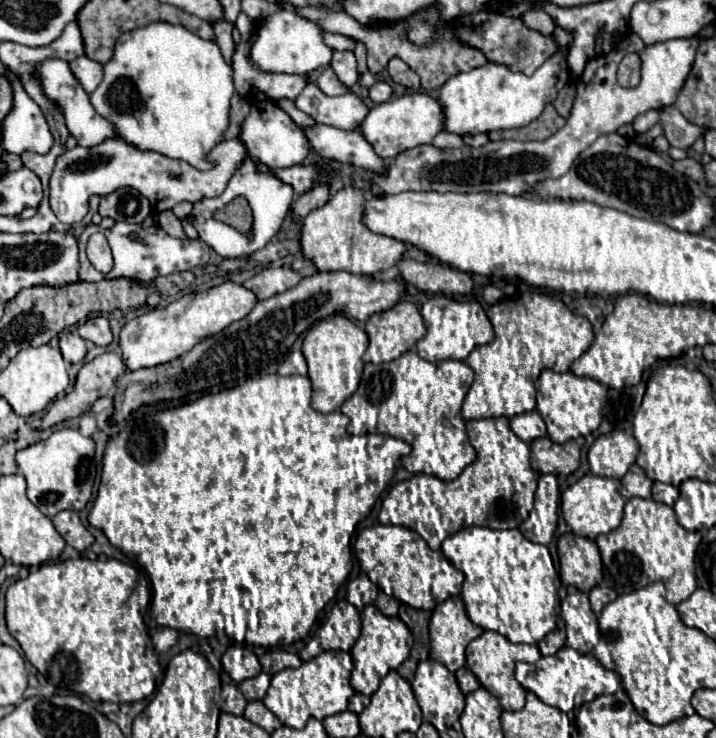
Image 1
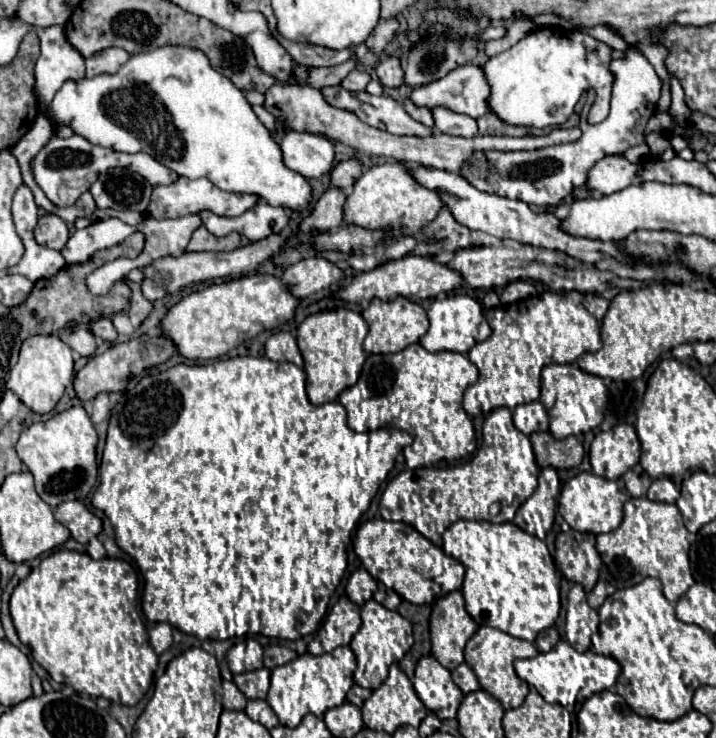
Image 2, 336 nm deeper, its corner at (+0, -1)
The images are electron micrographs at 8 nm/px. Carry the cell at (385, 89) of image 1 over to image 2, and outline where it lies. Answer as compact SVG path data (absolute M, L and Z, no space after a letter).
M388 56L386 60L382 60L382 62L376 66L376 74L378 74L382 86L388 86L388 88L402 86L404 72L402 72L402 68L400 68L400 60L394 58L394 56Z

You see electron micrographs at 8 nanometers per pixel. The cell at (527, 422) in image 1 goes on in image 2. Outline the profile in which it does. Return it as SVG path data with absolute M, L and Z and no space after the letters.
M538 400L516 406L512 410L512 416L514 416L516 428L524 434L548 430L548 414L546 414L546 408Z

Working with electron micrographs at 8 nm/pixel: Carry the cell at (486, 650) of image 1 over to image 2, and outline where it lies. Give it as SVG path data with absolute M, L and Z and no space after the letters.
M480 626L478 632L466 644L466 664L478 676L480 686L484 690L488 690L496 700L500 700L500 704L506 710L518 708L524 702L524 698L528 696L528 684L524 680L520 680L518 674L514 672L514 660L516 658L532 658L536 654L538 654L538 650L532 642L512 638L510 634L506 634L498 628L490 628L490 626Z

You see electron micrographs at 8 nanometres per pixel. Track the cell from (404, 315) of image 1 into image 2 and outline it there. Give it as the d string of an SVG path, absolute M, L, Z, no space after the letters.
M398 296L390 302L374 298L364 312L364 320L368 322L368 336L364 338L364 350L368 354L394 354L404 350L406 346L418 342L428 330L428 316L418 302L412 302L404 296Z

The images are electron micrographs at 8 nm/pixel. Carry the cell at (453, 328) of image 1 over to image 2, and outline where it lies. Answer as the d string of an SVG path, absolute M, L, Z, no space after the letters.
M454 294L454 296L434 300L428 308L428 320L430 320L430 328L420 340L420 344L428 352L452 350L452 352L466 354L474 344L486 340L492 332L486 318L484 318L484 314L482 314L482 306L466 294Z

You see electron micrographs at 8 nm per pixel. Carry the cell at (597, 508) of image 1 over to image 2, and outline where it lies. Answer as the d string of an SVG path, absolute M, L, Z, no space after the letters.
M582 472L564 484L558 500L558 512L570 524L570 528L578 532L602 534L602 532L612 532L614 528L620 526L624 502L626 502L626 494L620 492L614 480L606 480L602 476Z

